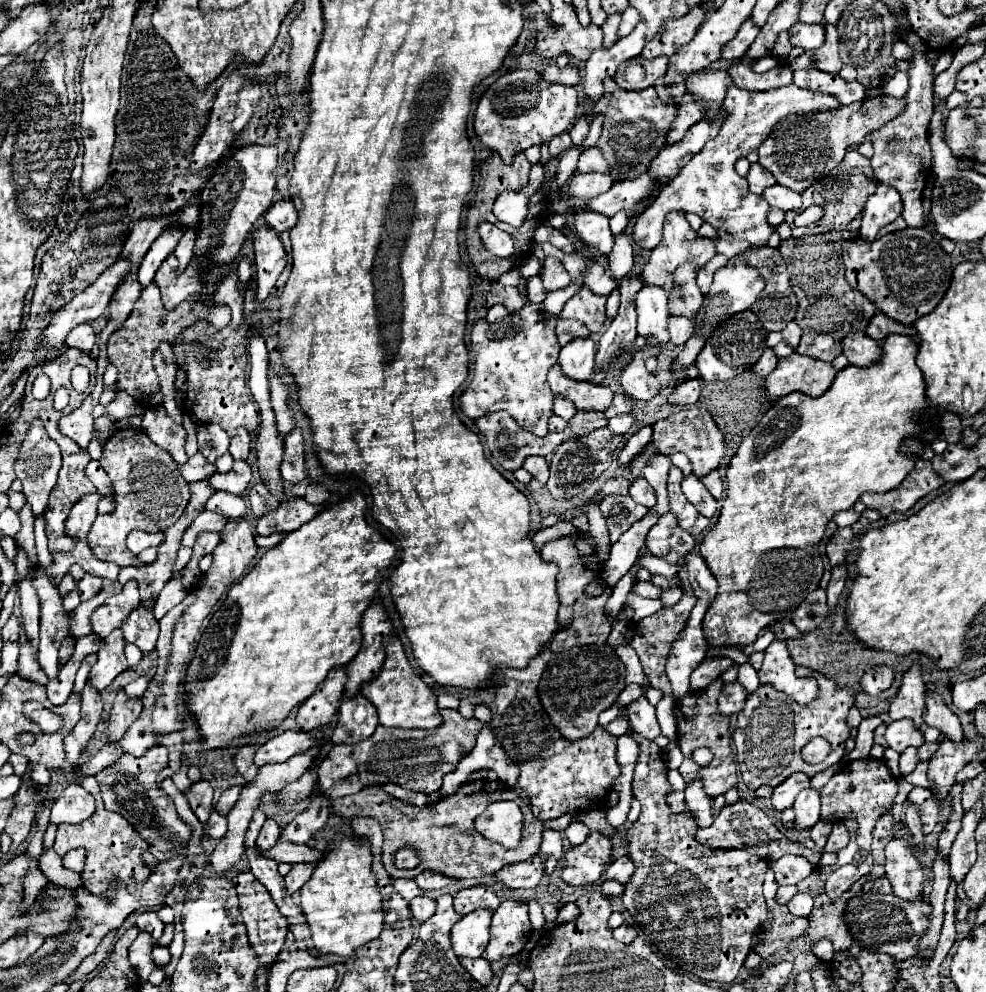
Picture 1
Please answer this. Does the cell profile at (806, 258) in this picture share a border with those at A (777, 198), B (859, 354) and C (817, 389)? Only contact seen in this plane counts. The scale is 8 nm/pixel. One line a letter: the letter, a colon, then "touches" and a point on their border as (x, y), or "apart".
A: apart
B: touches (846, 336)
C: touches (812, 357)

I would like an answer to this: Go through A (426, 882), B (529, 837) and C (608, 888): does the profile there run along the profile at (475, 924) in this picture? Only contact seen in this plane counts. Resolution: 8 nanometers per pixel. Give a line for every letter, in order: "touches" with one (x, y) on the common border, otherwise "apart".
A: apart
B: apart
C: apart

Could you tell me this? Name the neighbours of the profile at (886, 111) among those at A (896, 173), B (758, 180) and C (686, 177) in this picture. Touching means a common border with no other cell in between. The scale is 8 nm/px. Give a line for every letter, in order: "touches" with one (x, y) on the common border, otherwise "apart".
A: touches (890, 120)
B: touches (768, 171)
C: touches (798, 113)

